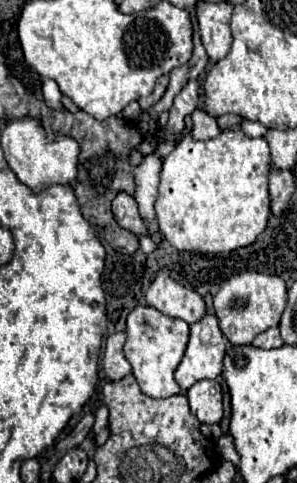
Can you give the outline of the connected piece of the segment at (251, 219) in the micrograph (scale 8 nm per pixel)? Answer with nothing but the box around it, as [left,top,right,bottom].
[154,128,270,254]

